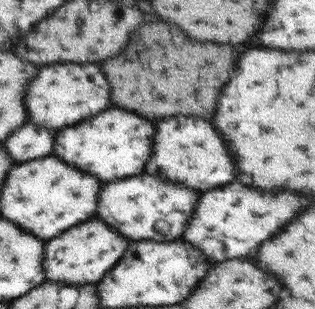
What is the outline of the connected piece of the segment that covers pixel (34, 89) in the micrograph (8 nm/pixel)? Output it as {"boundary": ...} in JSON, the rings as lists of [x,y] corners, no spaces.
{"boundary":[[[96,62],[54,63],[42,66],[29,83],[25,106],[27,106],[28,123],[59,130],[73,126],[83,119],[97,115],[99,111],[111,108],[111,84],[105,78],[101,66]]]}

